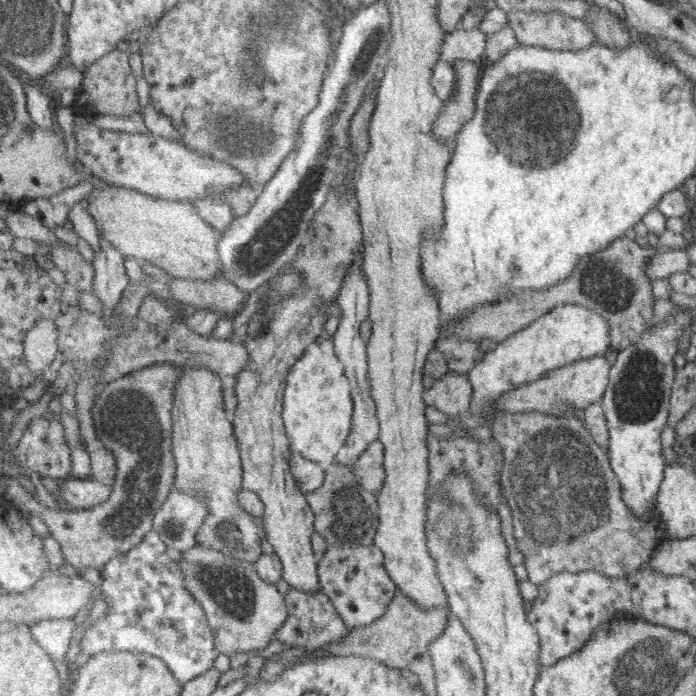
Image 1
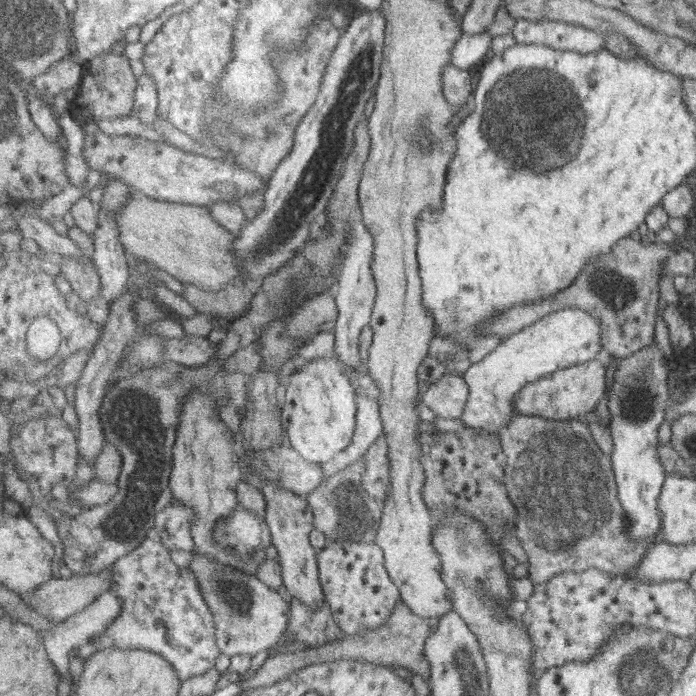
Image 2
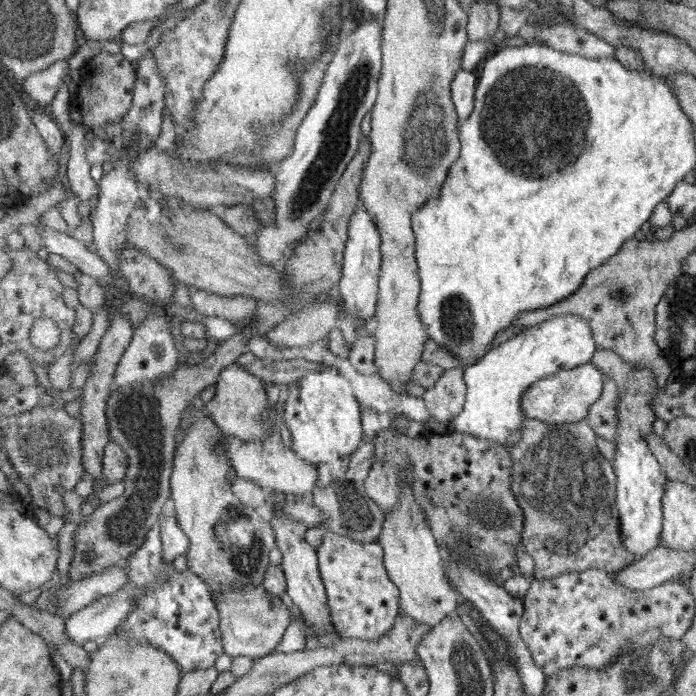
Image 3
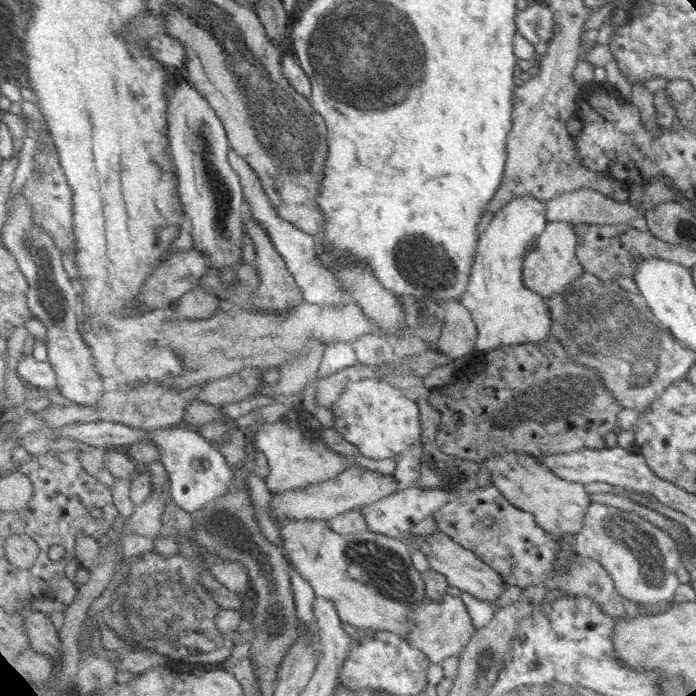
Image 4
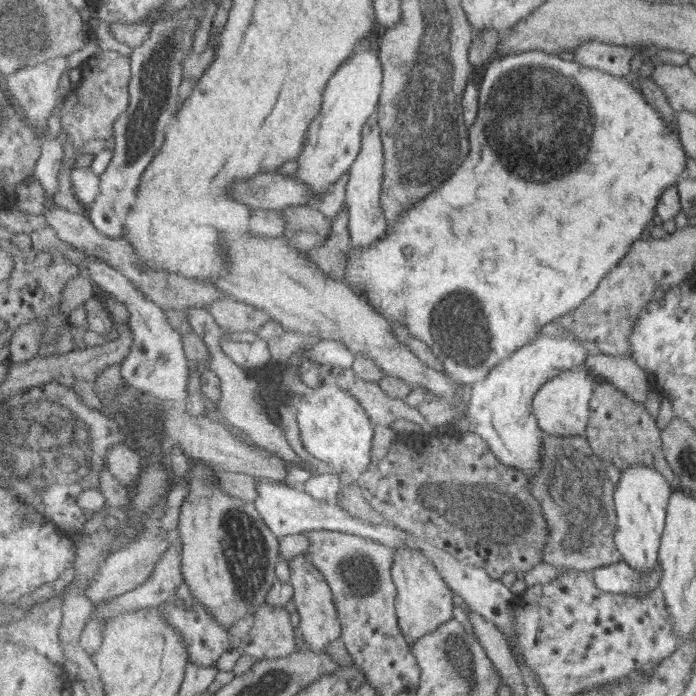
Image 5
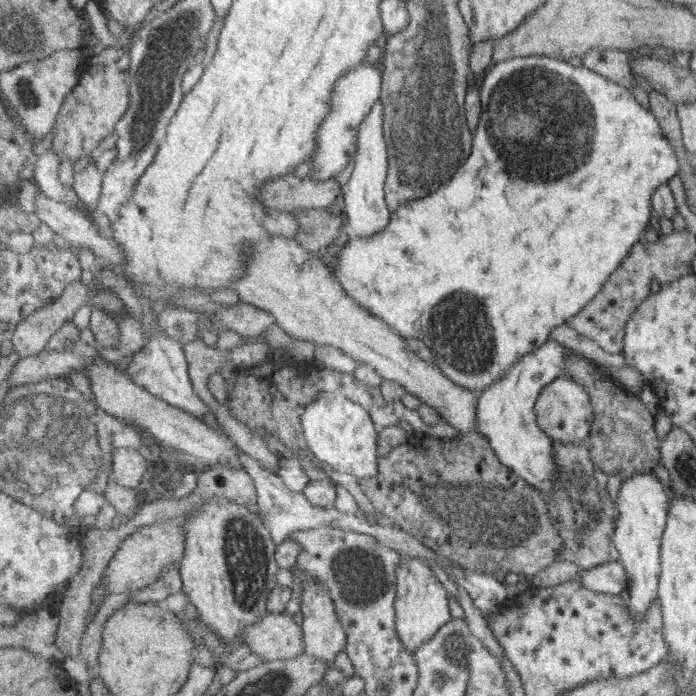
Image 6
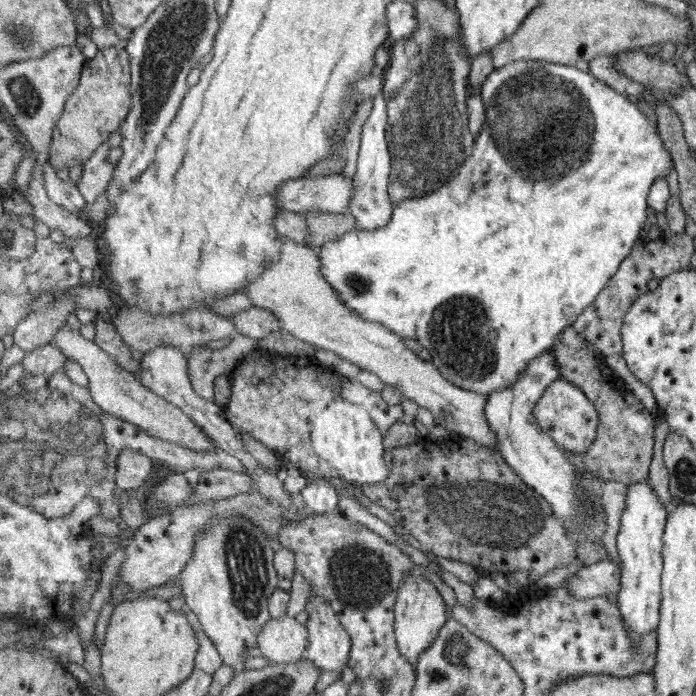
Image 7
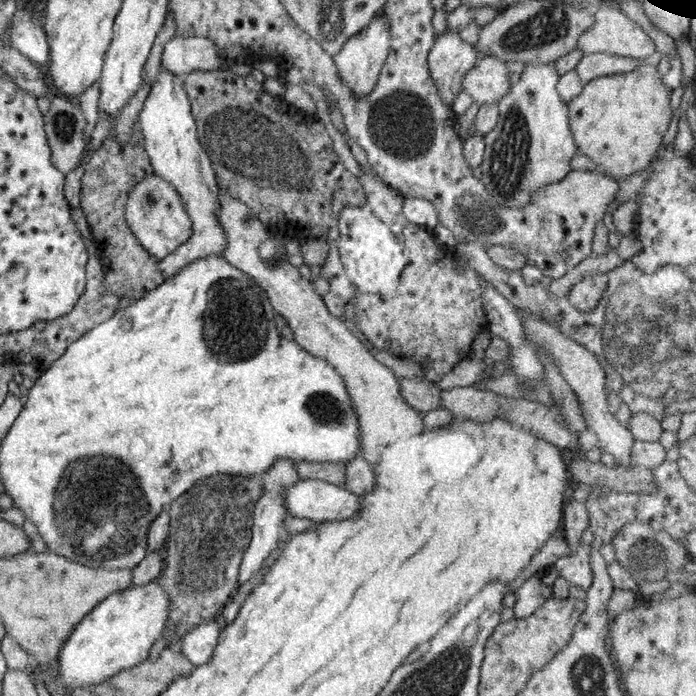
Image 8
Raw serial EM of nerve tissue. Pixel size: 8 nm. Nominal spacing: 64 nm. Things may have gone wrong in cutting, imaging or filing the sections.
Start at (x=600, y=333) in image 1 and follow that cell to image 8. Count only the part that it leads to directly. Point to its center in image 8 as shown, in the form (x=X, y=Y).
(x=168, y=138)

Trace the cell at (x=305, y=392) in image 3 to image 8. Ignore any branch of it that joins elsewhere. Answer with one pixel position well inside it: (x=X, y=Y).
(x=371, y=260)

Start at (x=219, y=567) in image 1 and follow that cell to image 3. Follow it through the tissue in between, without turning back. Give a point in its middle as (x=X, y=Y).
(x=253, y=622)

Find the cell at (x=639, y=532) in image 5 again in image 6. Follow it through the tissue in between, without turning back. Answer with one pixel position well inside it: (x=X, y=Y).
(x=643, y=504)

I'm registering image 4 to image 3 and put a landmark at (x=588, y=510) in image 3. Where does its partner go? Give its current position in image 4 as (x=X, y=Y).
(x=637, y=336)

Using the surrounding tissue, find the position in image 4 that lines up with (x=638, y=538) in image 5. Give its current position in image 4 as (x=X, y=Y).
(x=694, y=329)

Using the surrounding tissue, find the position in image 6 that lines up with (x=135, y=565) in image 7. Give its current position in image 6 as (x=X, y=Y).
(x=135, y=565)

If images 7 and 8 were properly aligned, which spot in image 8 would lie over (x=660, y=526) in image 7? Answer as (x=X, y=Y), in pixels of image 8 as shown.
(x=99, y=89)

